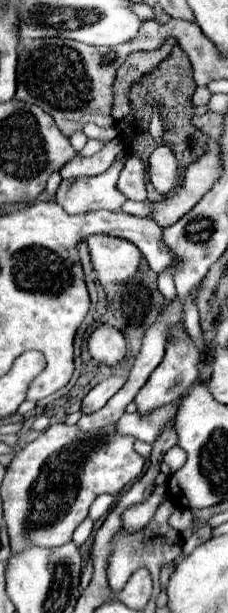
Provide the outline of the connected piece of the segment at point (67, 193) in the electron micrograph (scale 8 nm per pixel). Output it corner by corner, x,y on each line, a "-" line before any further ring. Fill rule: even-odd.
120,152
104,174
92,178
64,180
56,192
56,202
68,214
88,214
96,210
118,212
126,202
126,196
116,186
124,160
126,154

